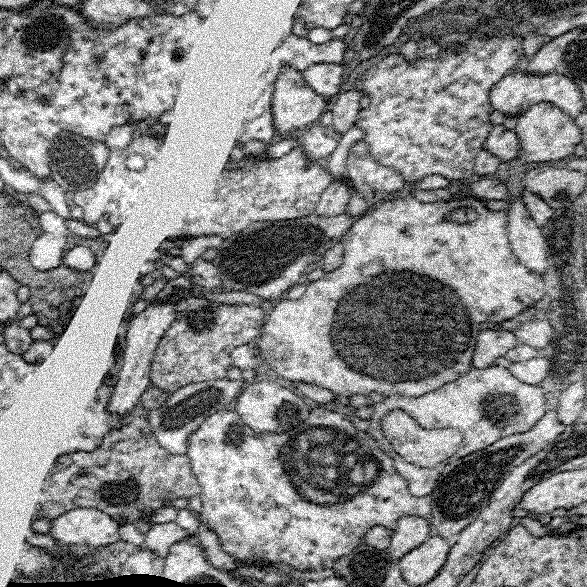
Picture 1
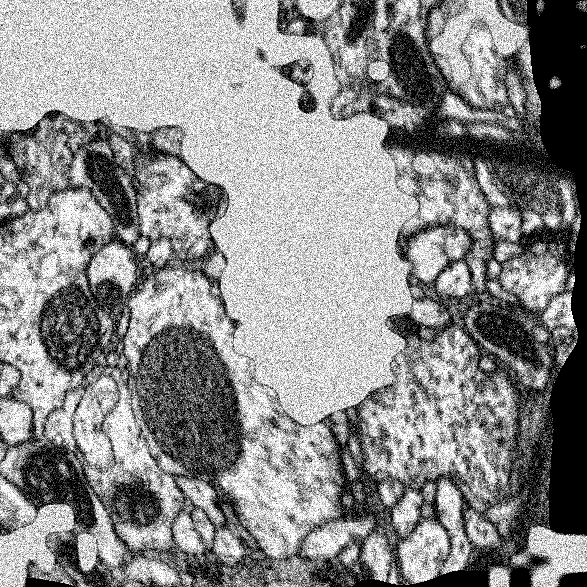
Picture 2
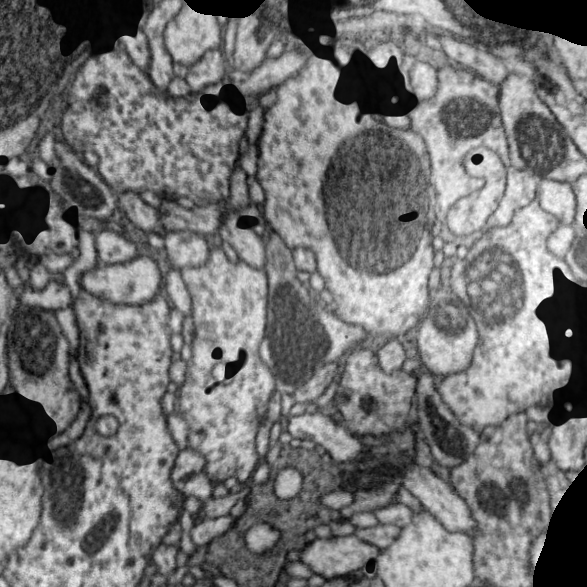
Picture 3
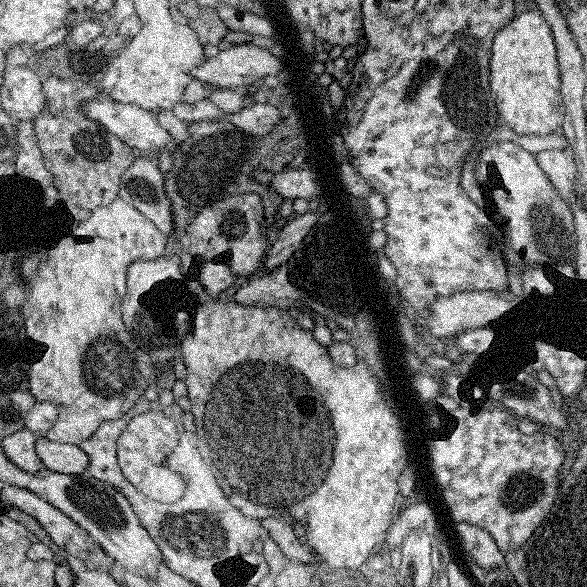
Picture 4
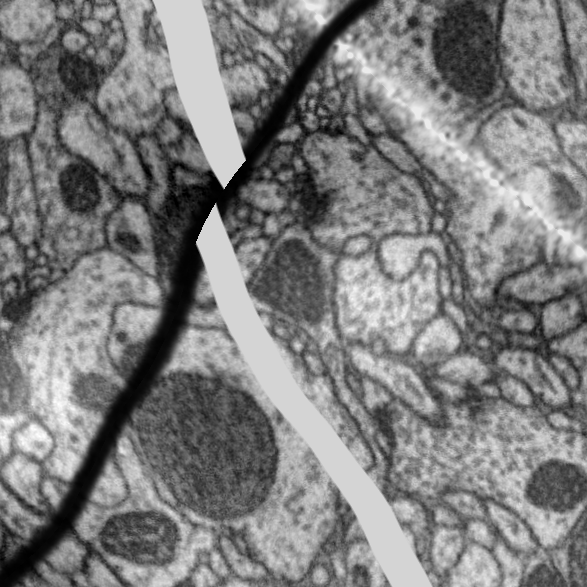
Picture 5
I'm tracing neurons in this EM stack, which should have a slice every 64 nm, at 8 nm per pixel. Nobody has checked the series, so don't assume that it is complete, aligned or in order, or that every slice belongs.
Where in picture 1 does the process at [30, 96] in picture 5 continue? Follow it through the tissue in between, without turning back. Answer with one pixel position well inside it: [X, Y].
[82, 526]

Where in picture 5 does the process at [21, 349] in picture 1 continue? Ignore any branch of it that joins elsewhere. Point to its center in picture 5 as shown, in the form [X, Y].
[169, 133]

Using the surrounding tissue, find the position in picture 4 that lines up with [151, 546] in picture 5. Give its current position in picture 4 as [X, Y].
[206, 539]

